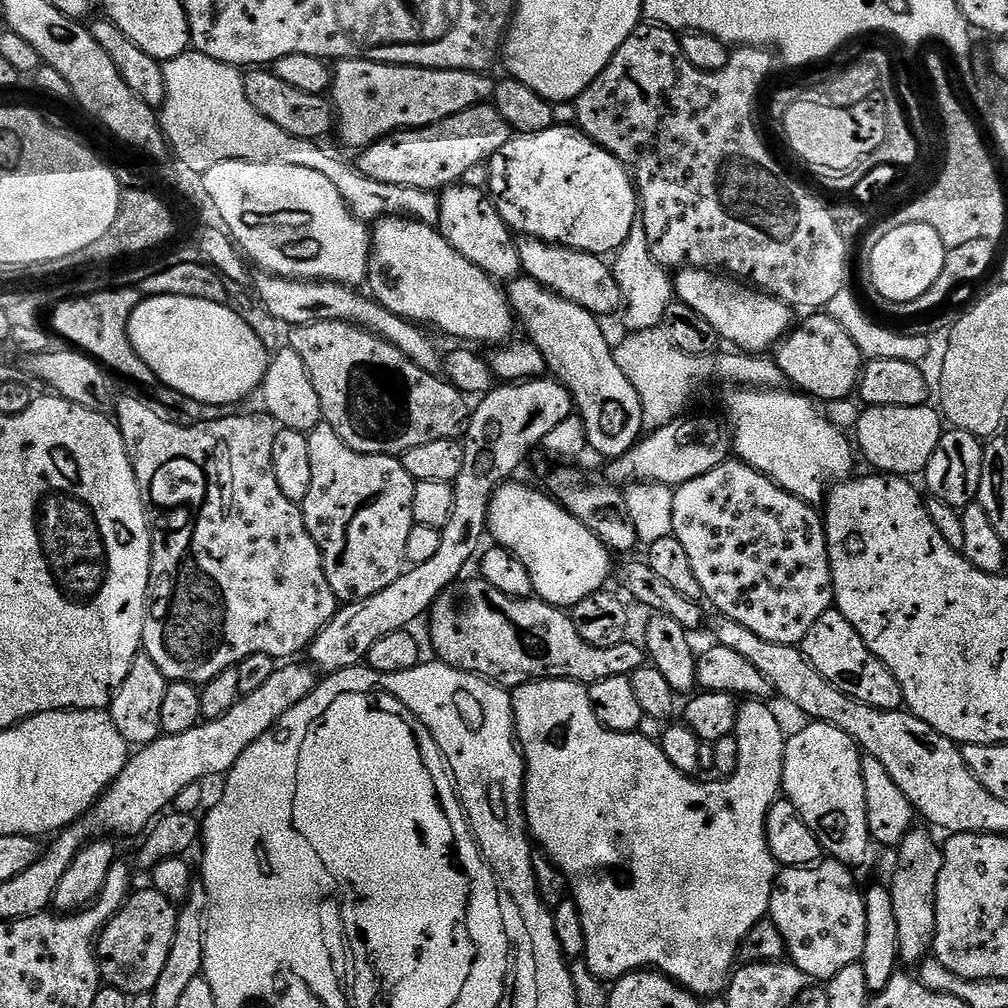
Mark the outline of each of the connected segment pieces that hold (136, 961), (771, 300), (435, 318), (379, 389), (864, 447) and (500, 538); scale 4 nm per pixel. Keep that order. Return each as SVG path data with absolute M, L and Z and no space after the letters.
M151 886L133 891L128 901L122 905L120 912L110 918L110 922L100 931L100 938L96 942L96 958L100 962L100 975L103 983L110 988L117 988L128 993L129 997L143 992L151 992L152 987L162 975L166 967L166 958L170 958L170 946L174 943L174 926L176 925L177 905L167 900L158 890Z
M685 268L674 276L675 299L681 304L698 310L710 326L719 334L721 341L733 344L733 349L744 354L764 354L775 349L793 327L793 309L775 296L759 291L747 283L737 282L724 274L706 268Z
M385 216L375 221L371 234L372 254L368 259L366 284L372 287L371 295L383 308L424 326L433 324L446 335L457 336L460 339L457 341L472 346L499 346L513 339L512 331L518 328L518 321L501 285L474 266L474 262L462 258L462 254L458 254L458 250L454 250L433 225L402 216Z
M335 320L298 324L289 332L292 333L286 336L287 347L293 348L298 358L306 362L310 382L314 382L314 390L318 390L323 423L329 424L356 452L399 457L406 450L426 442L457 439L467 428L470 404L464 393L449 384L447 379L422 370L406 354L402 354L402 350L368 329Z
M928 404L868 406L858 418L854 444L859 455L861 452L865 462L872 467L869 469L885 476L916 478L927 468L930 458L934 458L934 450L938 450L938 442L944 437L945 431L946 424L941 413Z
M509 482L503 484L490 502L488 511L488 532L495 543L502 548L512 552L526 570L530 573L533 593L545 604L554 605L561 610L571 609L582 599L590 594L601 591L608 576L611 577L612 558L609 549L601 543L599 538L591 532L578 518L574 518L565 508L560 505L560 501L543 491L535 492L532 488L527 488L524 484Z

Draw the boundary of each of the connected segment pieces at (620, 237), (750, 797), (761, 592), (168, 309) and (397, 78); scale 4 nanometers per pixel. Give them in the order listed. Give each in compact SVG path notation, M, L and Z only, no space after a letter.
M553 126L538 134L516 134L486 165L486 191L502 222L524 238L544 240L565 248L577 248L604 258L626 242L638 215L636 185L624 163L598 146L576 126Z
M531 680L529 684L511 689L510 695L512 713L516 719L516 738L524 754L524 818L528 822L531 839L539 845L544 855L564 871L568 880L571 899L576 901L578 914L582 918L582 930L586 930L583 963L605 982L621 980L630 972L652 969L676 981L697 998L719 997L730 983L740 943L748 937L750 930L754 930L754 926L758 926L760 920L769 915L772 907L778 865L766 842L766 818L781 795L784 782L786 731L780 725L779 718L764 705L767 703L763 699L745 699L736 713L735 735L740 741L736 771L727 778L715 778L703 784L700 778L675 771L657 741L648 740L636 732L611 732L604 728L602 722L598 722L598 714L594 714L585 685L570 680Z
M729 458L724 463L714 466L714 470L702 474L702 478L694 478L690 482L679 485L673 491L672 497L674 498L672 535L678 538L678 542L682 542L686 555L690 557L690 566L694 570L695 576L698 577L698 586L702 586L703 599L709 605L712 603L717 608L715 611L719 615L738 622L738 626L746 626L746 630L758 634L758 638L762 638L766 642L799 646L806 638L806 634L810 634L810 626L814 626L814 622L818 622L818 618L822 618L822 614L826 614L834 607L832 571L830 570L824 522L821 513L813 505L799 500L786 489L779 488L770 477L762 475L761 472L754 470L739 458Z
M156 296L141 299L128 323L128 340L142 358L142 362L150 366L161 385L173 388L188 401L200 406L236 404L247 400L263 385L270 359L270 351L235 307L203 301L202 298L192 296Z
M342 60L335 65L332 72L332 83L330 85L330 103L334 109L334 124L340 128L340 140L348 148L356 148L355 150L363 150L369 148L381 140L384 136L390 136L393 132L403 132L405 128L425 128L434 122L442 122L446 118L450 118L454 114L462 114L462 110L470 110L479 104L487 104L491 101L494 91L494 80L491 75L482 72L467 72L466 70L442 70L441 68L410 68L407 64L379 64L373 60Z

